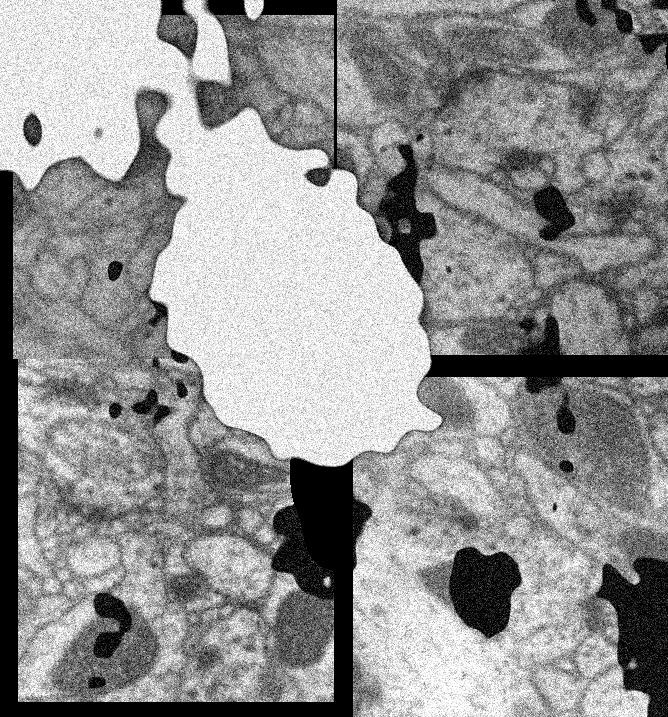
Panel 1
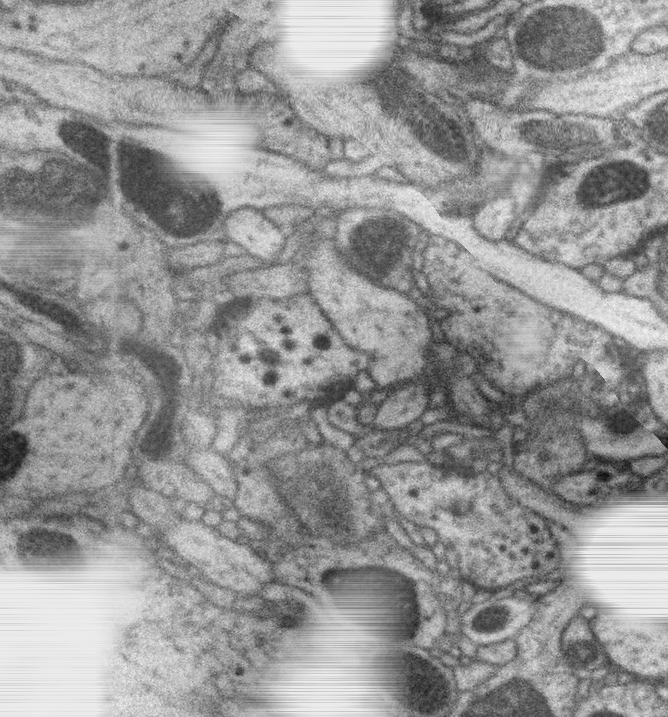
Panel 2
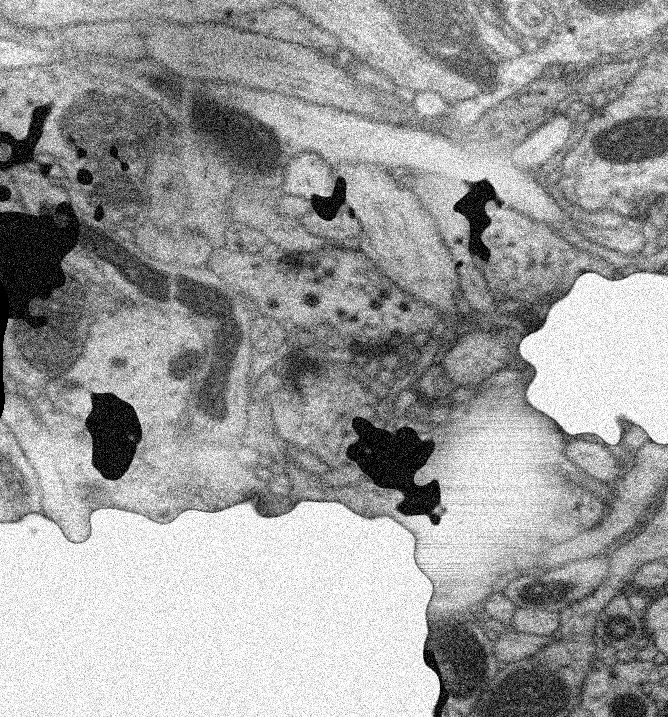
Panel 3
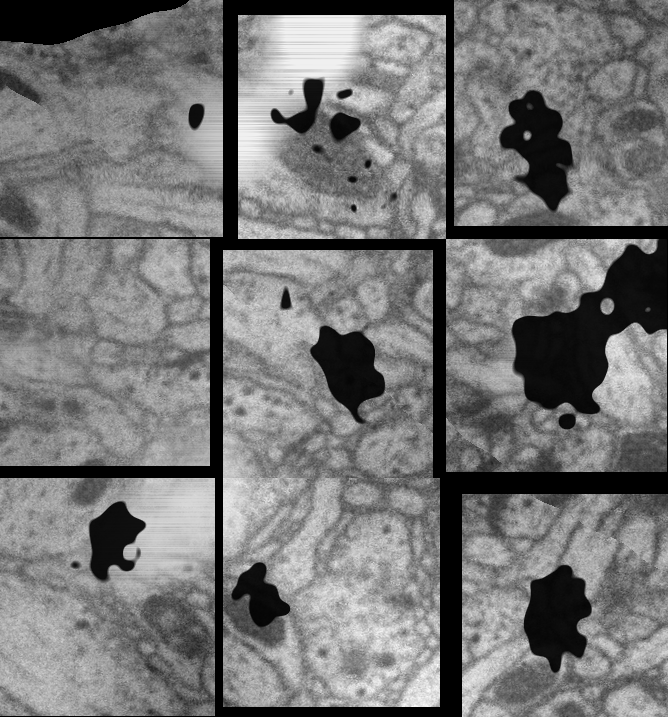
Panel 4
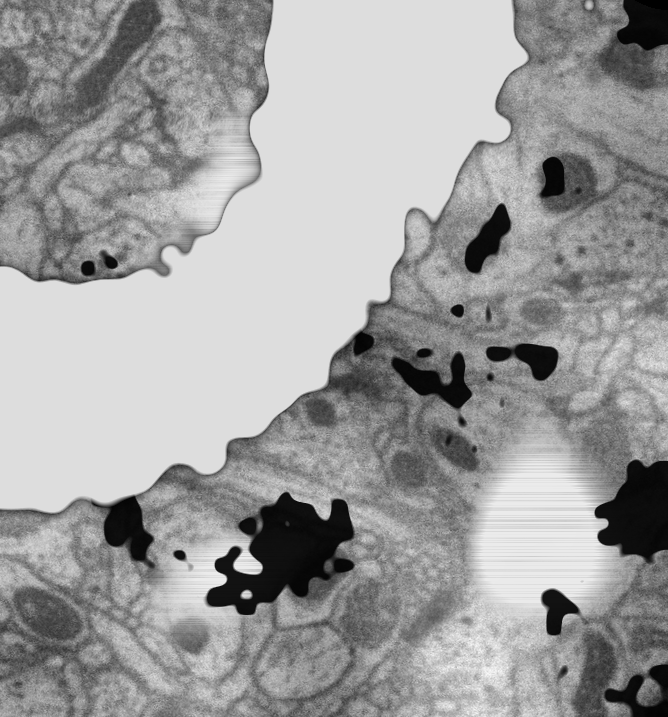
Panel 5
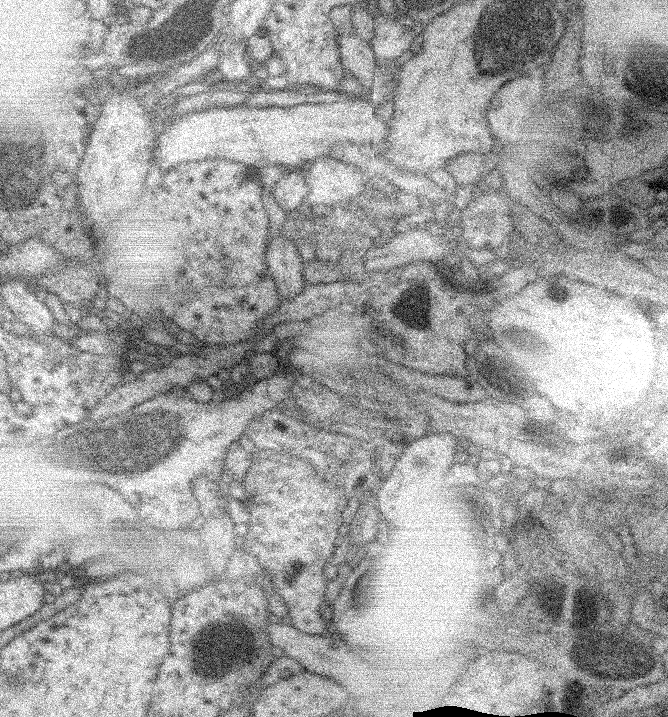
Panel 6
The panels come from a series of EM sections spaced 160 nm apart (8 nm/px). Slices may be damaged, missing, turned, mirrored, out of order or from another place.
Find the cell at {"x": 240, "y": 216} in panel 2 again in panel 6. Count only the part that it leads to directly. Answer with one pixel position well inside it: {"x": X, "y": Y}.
{"x": 511, "y": 107}

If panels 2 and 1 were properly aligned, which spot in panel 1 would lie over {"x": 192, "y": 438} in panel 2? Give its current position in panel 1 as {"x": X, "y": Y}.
{"x": 474, "y": 387}

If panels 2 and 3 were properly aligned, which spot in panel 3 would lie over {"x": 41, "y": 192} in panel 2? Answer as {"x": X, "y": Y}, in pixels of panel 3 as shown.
{"x": 112, "y": 133}

